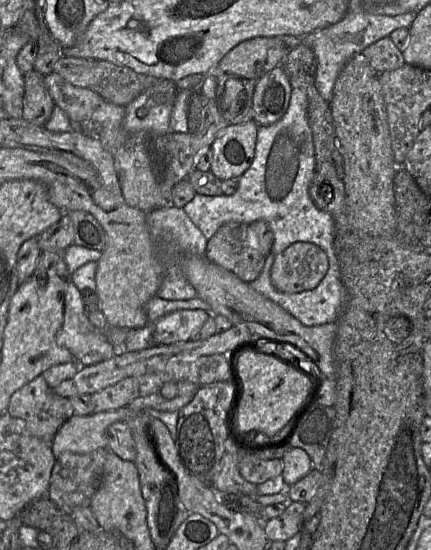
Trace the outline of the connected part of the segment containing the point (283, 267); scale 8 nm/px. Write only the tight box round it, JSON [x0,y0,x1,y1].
[270,241,329,293]

